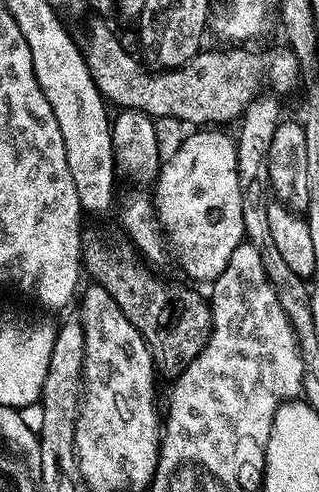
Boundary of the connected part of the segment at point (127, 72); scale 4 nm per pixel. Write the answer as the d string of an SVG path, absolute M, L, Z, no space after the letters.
M91 16L87 22L89 35L81 40L83 59L99 94L120 109L145 111L154 118L169 116L195 128L223 126L242 117L249 104L264 91L265 79L270 91L281 98L298 90L301 84L300 63L285 42L257 52L245 46L233 46L223 52L205 48L175 70L147 71L137 56L136 59L125 50L104 17Z

